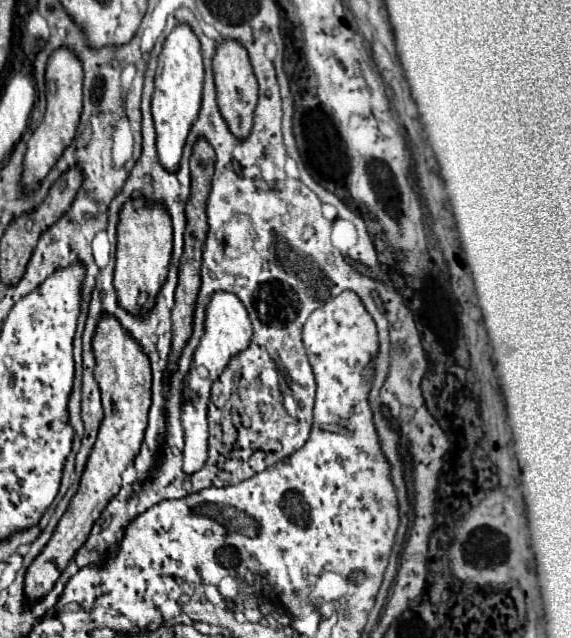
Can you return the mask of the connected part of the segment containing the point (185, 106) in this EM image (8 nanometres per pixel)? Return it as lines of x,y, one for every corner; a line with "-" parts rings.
178,24
172,30
172,34
166,38
162,54
158,58
156,90
154,90
154,98
152,98
158,160
166,172
176,172
176,168
180,168
182,148
184,148
188,132
200,112
202,84
204,84
204,64
202,64
200,42
186,24

